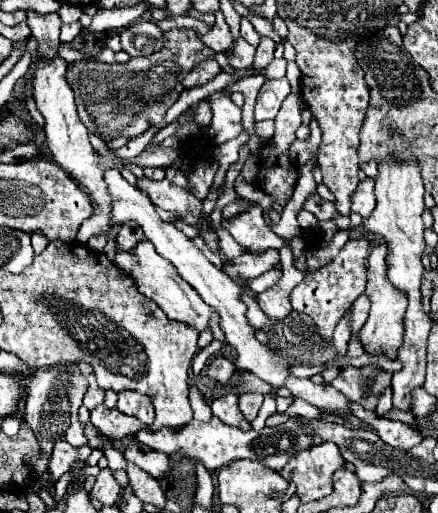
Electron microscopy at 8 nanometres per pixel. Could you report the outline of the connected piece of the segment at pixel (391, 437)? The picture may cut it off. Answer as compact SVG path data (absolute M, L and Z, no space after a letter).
M349 400L349 403L352 414L356 415L358 419L370 423L370 427L376 429L380 439L384 443L388 443L390 447L412 449L422 441L422 435L418 431L414 431L412 427L408 427L404 423L398 423L398 421L390 421L390 419L380 419L376 413L362 409L362 405L358 405L351 400Z

